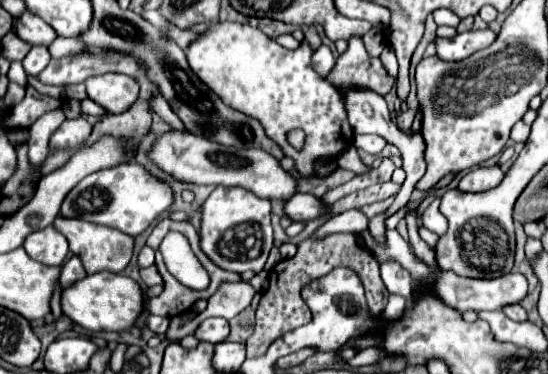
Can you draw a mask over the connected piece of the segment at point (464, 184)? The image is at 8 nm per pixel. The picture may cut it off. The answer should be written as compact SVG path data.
M498 166L490 168L476 168L460 178L458 188L462 192L486 192L496 188L504 180L504 172Z

